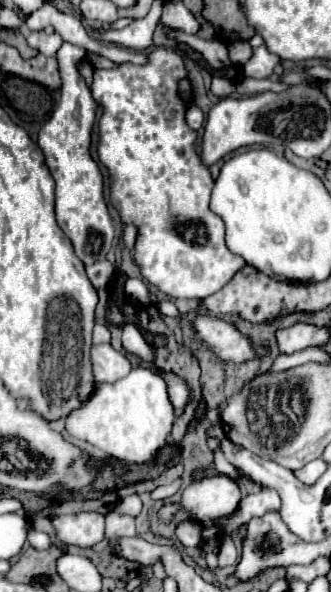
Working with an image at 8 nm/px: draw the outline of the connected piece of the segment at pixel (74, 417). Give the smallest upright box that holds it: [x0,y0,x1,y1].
[66,367,174,464]

